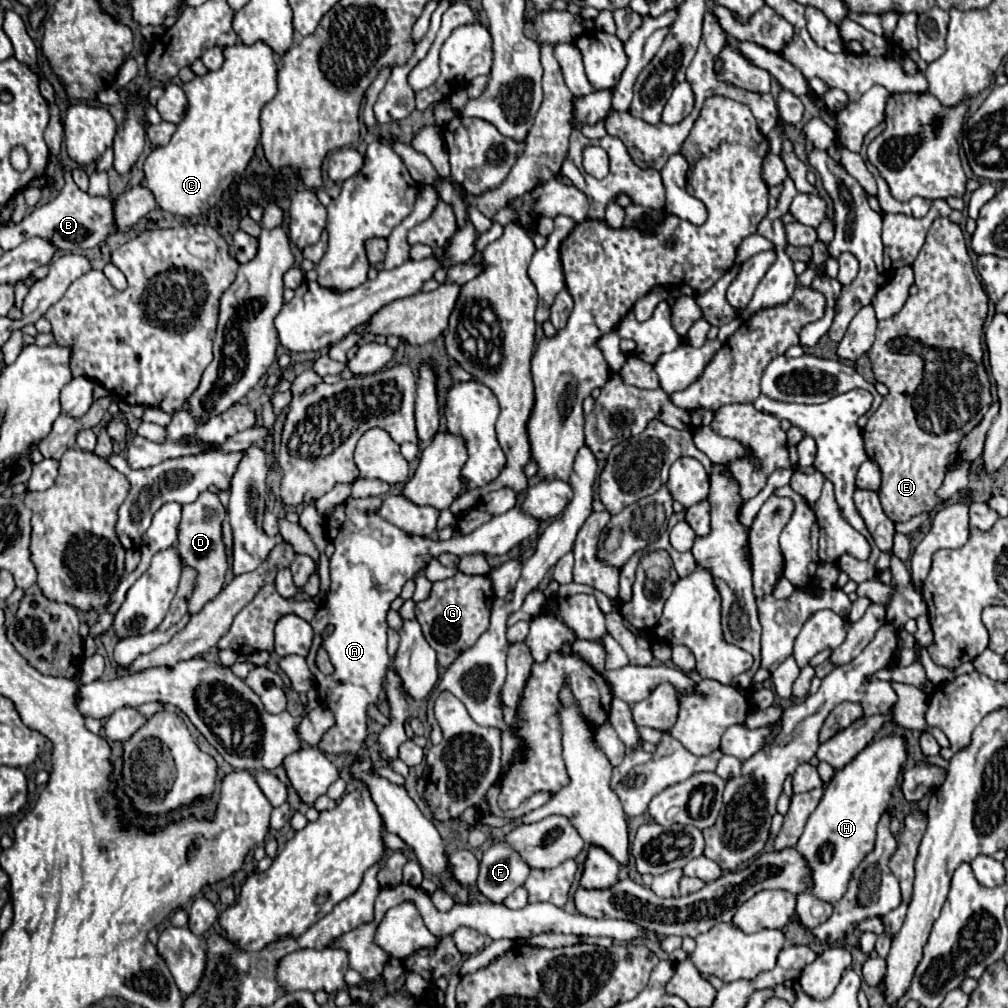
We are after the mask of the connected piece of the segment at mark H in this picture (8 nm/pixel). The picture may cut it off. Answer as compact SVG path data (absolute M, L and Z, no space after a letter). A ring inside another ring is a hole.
M894 736L880 738L838 770L824 788L824 796L810 814L796 844L796 850L804 856L812 876L808 892L818 900L836 904L844 896L854 868L874 848L876 824L892 802L892 788L896 786L902 764L906 762L906 752L906 740Z

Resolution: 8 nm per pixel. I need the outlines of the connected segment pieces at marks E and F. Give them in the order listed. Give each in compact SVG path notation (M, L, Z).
M936 218L912 268L916 270L918 294L910 296L896 316L878 322L874 344L868 350L874 378L888 388L888 394L862 430L866 454L882 472L880 504L894 522L908 522L936 508L936 490L944 480L950 456L992 404L990 382L982 364L982 326L988 312L988 296L974 272L960 226L948 218Z
M496 840L480 860L476 886L490 902L504 902L528 878L530 868L504 840Z

